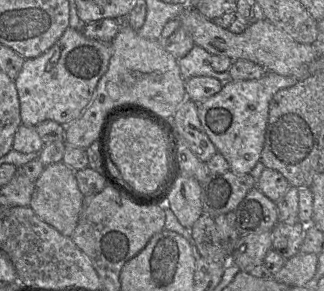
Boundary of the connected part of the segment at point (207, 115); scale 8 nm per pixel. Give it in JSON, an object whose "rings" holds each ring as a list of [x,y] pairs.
{"rings":[[[267,72],[259,79],[223,82],[218,93],[197,103],[198,116],[206,134],[217,152],[226,159],[232,172],[250,174],[260,161],[270,102],[279,90],[298,82],[294,77]]]}

